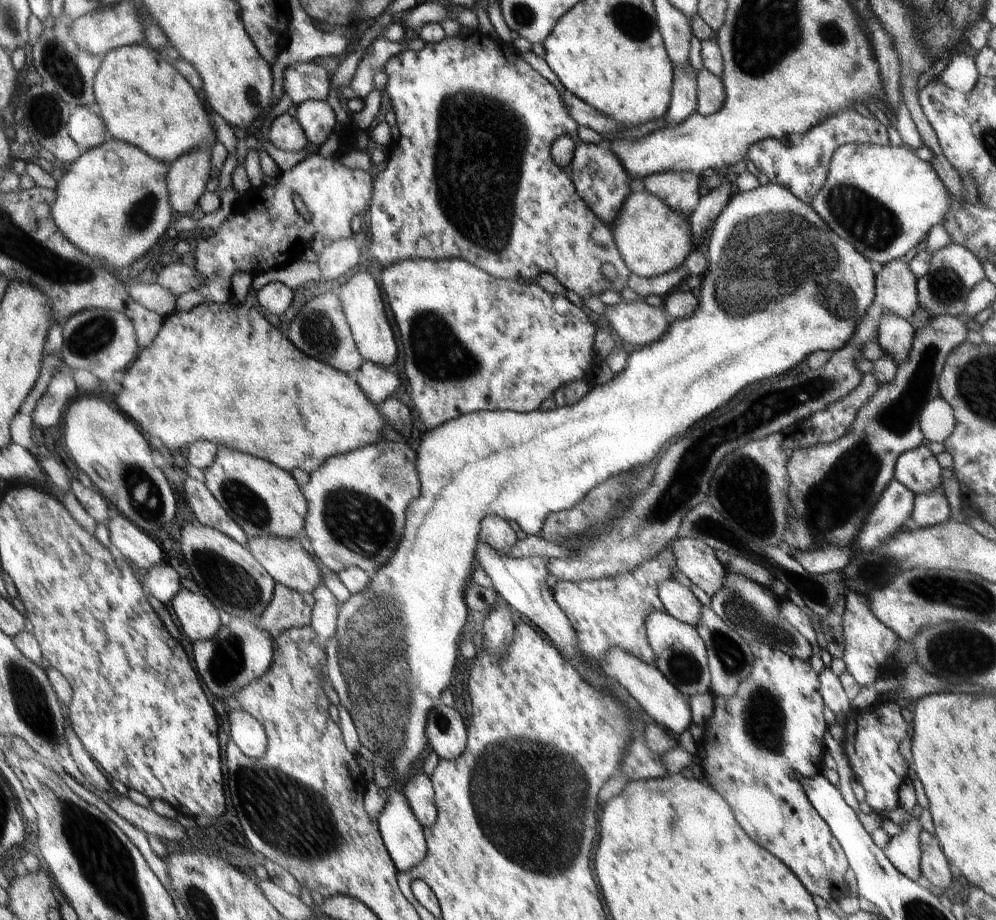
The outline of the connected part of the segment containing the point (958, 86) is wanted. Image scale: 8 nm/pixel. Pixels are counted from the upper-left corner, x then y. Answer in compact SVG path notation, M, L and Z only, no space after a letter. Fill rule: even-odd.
M964 52L954 54L939 68L938 80L952 91L967 94L976 87L979 79L974 59Z

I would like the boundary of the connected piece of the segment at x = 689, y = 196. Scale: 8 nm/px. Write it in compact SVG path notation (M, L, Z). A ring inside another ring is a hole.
M667 171L644 178L645 191L667 202L672 210L690 216L698 205L700 178L687 171Z

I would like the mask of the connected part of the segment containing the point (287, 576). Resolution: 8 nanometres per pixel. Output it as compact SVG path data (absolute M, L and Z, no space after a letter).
M260 536L247 538L247 550L272 579L300 593L312 593L322 582L323 573L316 557L300 543L300 538Z

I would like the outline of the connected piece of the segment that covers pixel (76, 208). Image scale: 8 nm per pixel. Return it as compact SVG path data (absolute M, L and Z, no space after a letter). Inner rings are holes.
M108 137L100 147L82 151L81 156L57 181L55 200L51 203L51 216L57 230L84 255L103 263L110 272L124 275L122 268L135 263L169 231L172 208L166 187L168 165L148 157L143 151L123 141Z

